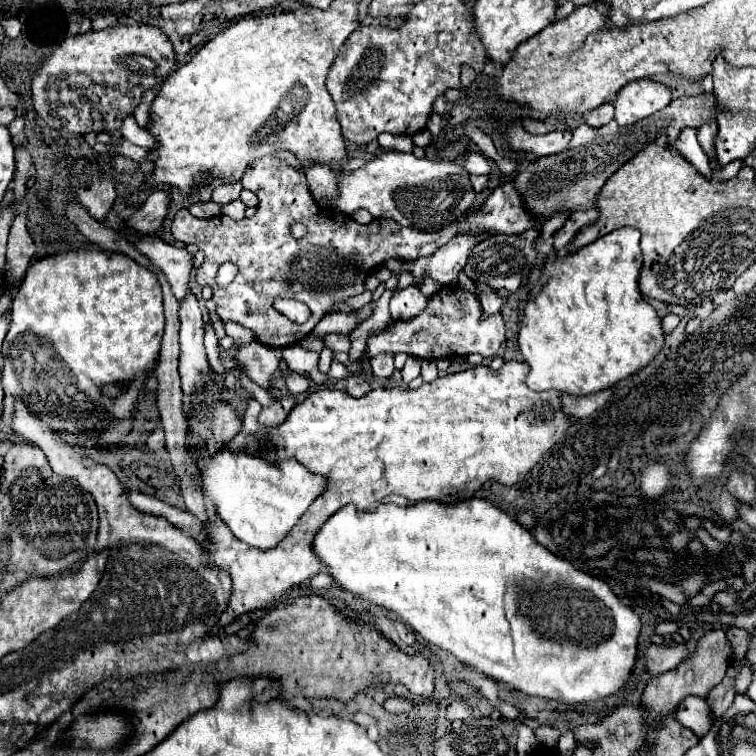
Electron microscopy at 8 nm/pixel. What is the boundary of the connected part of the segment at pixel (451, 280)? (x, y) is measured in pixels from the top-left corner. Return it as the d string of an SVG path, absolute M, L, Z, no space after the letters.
M458 236L458 240L450 240L450 244L444 244L434 256L422 258L422 260L412 260L412 262L400 262L400 260L390 260L390 264L384 267L392 272L408 272L414 278L416 288L420 288L420 284L424 282L426 276L430 276L432 280L440 282L440 284L456 284L458 280L458 272L464 268L466 258L470 254L470 250L480 242L482 238L478 236L478 240L470 240L470 236Z

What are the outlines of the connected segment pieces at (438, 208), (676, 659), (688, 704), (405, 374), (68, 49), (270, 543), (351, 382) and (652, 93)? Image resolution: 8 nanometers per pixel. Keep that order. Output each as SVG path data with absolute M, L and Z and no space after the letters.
M384 152L354 172L338 174L336 208L344 214L366 208L376 218L394 218L402 226L418 228L422 232L438 232L442 226L462 218L464 212L472 208L474 196L476 192L468 180L468 172L454 162Z
M650 644L644 652L644 668L650 674L662 674L674 666L678 666L688 656L686 646L656 646Z
M686 696L678 708L674 710L672 714L680 724L688 726L694 730L696 736L704 736L710 726L712 726L712 720L710 720L710 710L708 710L708 704L704 698L696 698L696 696Z
M410 356L410 358L406 360L406 366L402 368L402 380L404 380L404 382L410 382L410 380L418 378L418 376L420 376L420 366L422 366L422 360Z
M114 26L98 32L86 32L68 36L58 50L42 64L32 80L34 108L50 128L66 134L88 134L88 132L114 132L120 130L126 116L134 114L142 102L146 90L164 82L176 68L176 52L168 36L156 26Z
M200 450L198 460L198 486L208 504L216 508L222 522L238 540L260 548L262 552L276 548L302 518L312 500L316 500L328 486L324 476L312 474L294 458L270 464L264 458L250 456L244 450L216 450L212 454Z
M348 376L348 380L346 380L346 392L350 394L350 396L356 396L356 398L360 398L360 396L364 396L366 392L370 392L372 388L370 388L370 384L362 378L362 376Z
M650 78L646 80L634 80L628 82L616 96L616 116L614 120L620 126L634 124L662 108L666 108L672 102L672 92L668 86L654 82Z

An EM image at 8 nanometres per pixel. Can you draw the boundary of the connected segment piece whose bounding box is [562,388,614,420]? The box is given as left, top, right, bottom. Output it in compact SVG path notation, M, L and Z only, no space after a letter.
M606 388L600 392L592 392L586 396L572 396L572 394L562 394L562 408L568 416L572 416L574 420L586 418L592 412L596 412L598 408L602 408L614 394L614 388Z

